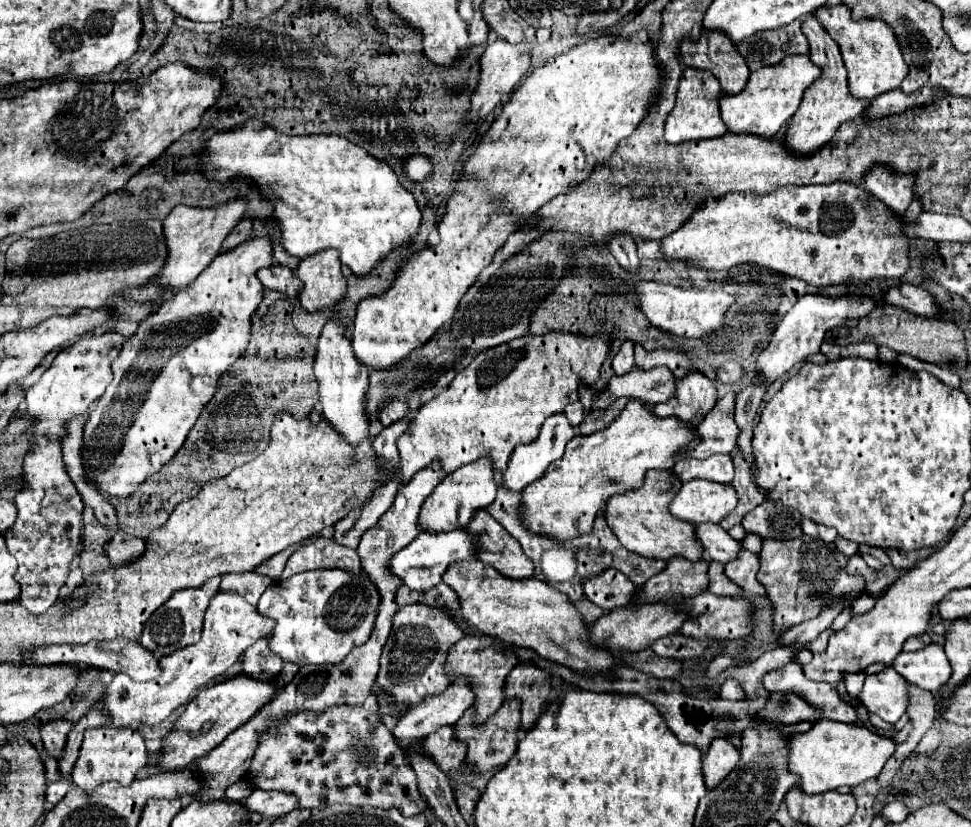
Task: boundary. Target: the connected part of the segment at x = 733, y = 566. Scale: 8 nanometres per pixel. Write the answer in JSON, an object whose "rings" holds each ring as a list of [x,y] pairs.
{"rings":[[[741,549],[737,559],[731,563],[725,563],[725,575],[743,587],[749,595],[765,595],[765,587],[757,581],[759,571],[759,557],[747,549]]]}

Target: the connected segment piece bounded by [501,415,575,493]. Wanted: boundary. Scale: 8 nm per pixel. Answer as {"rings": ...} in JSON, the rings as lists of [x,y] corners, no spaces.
{"rings":[[[553,415],[547,423],[543,423],[539,437],[529,443],[529,445],[519,445],[515,447],[515,451],[511,453],[511,459],[507,463],[507,469],[501,473],[501,485],[513,493],[521,493],[527,485],[531,485],[533,481],[537,481],[539,477],[543,477],[545,469],[555,461],[563,457],[565,445],[567,441],[575,437],[575,429],[569,425],[565,415]]]}

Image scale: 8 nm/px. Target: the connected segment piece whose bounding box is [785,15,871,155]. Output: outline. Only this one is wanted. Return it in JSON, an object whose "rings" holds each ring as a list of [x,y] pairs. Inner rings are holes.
{"rings":[[[809,15],[809,19],[803,23],[803,33],[807,35],[809,45],[811,45],[811,61],[821,69],[821,75],[811,83],[811,87],[807,87],[801,107],[793,115],[787,135],[785,135],[787,147],[795,155],[809,155],[809,153],[817,151],[819,147],[823,147],[825,143],[831,141],[831,137],[835,135],[835,131],[839,129],[841,123],[859,117],[867,109],[867,105],[871,105],[869,99],[855,99],[849,93],[845,65],[841,59],[839,45],[827,35],[827,31],[823,31],[823,27],[819,27],[819,21],[815,19],[815,15]]]}

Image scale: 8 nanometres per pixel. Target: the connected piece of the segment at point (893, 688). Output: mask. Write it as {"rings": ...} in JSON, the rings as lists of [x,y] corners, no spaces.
{"rings":[[[891,667],[877,675],[867,675],[857,701],[887,723],[895,723],[907,707],[907,681]]]}

